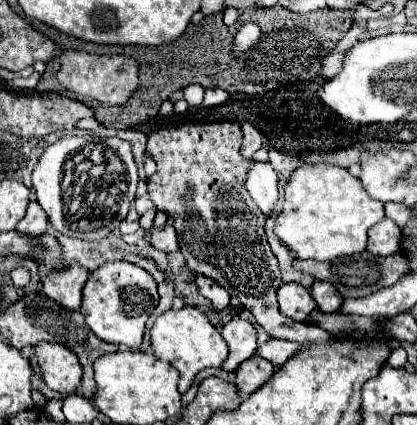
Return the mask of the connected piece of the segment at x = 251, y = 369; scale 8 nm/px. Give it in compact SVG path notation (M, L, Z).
M252 356L246 360L246 364L240 364L236 368L236 388L240 396L248 396L254 390L258 390L262 384L268 382L268 378L274 374L274 366L258 356Z

